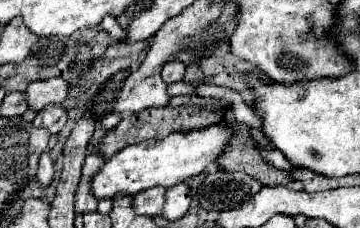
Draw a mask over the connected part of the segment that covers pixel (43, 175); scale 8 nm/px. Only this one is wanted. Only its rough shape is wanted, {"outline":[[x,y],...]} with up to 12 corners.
{"outline":[[48,151],[40,157],[38,183],[46,189],[54,177]]}

